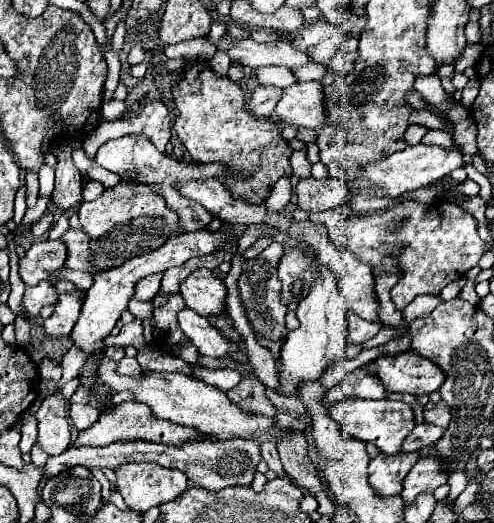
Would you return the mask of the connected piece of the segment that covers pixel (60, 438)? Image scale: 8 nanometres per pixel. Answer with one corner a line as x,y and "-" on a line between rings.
53,393
43,399
37,417
38,436
36,444
49,456
63,453
71,438
67,403
61,393

